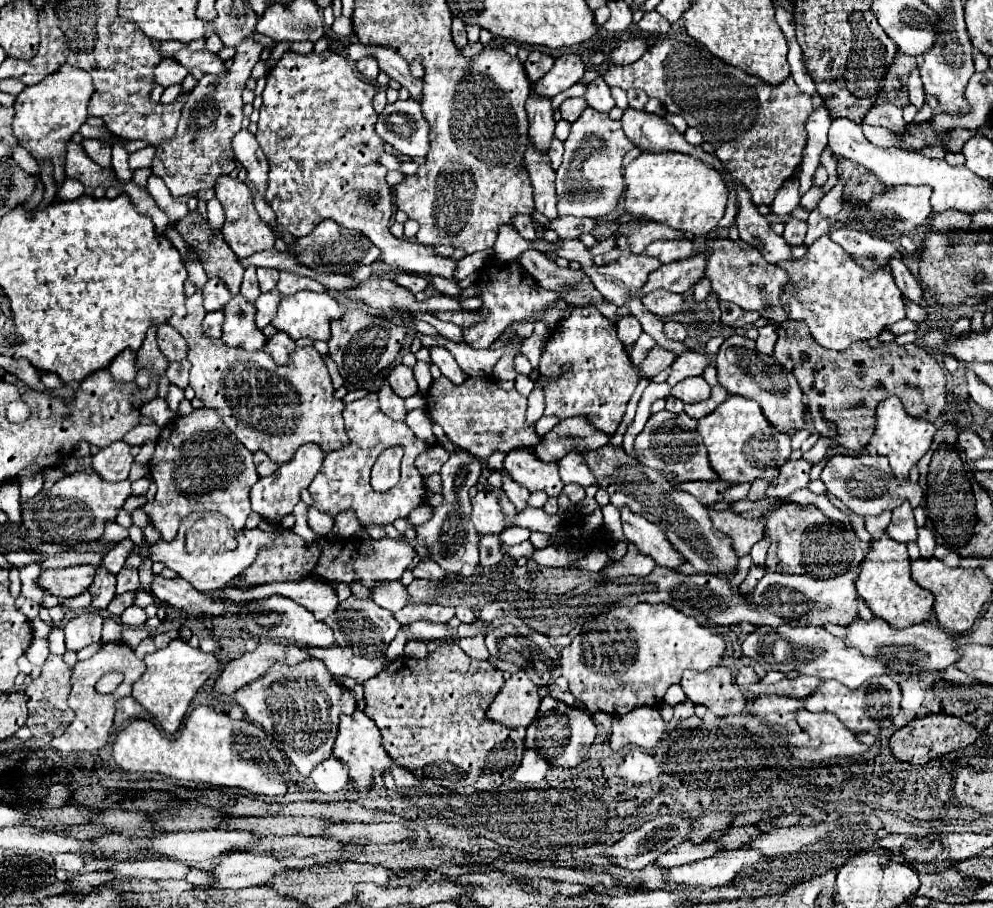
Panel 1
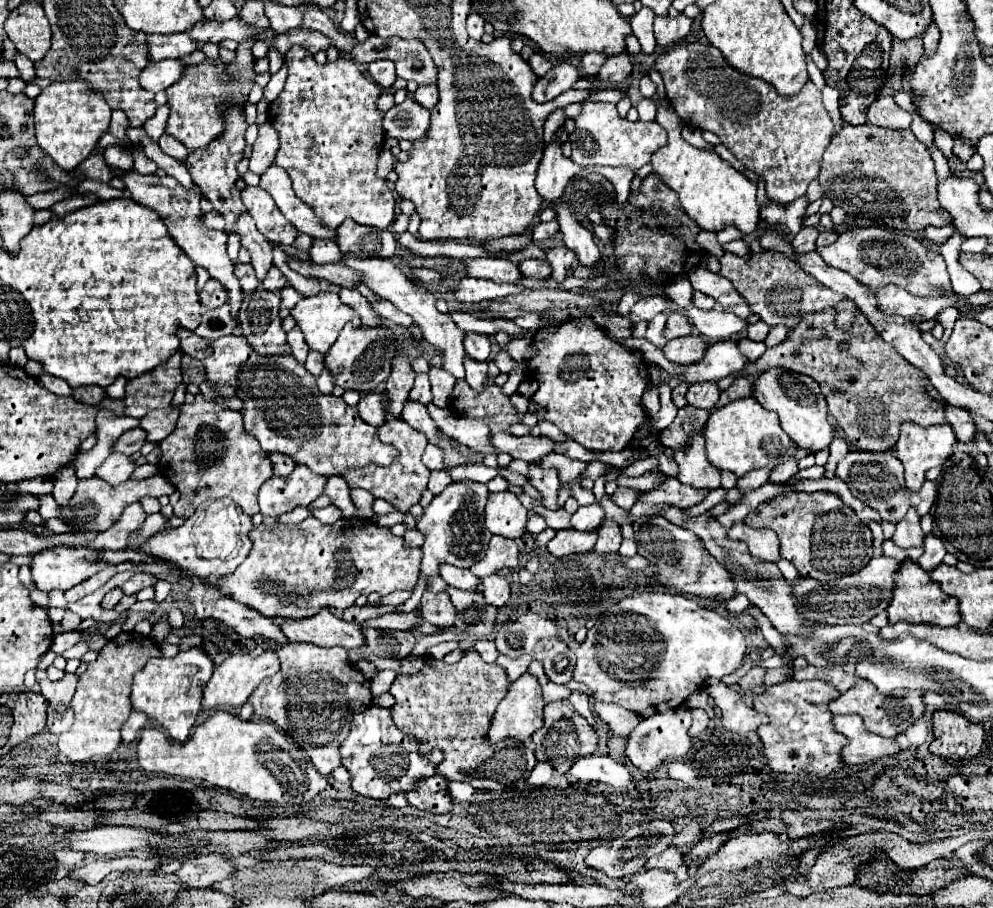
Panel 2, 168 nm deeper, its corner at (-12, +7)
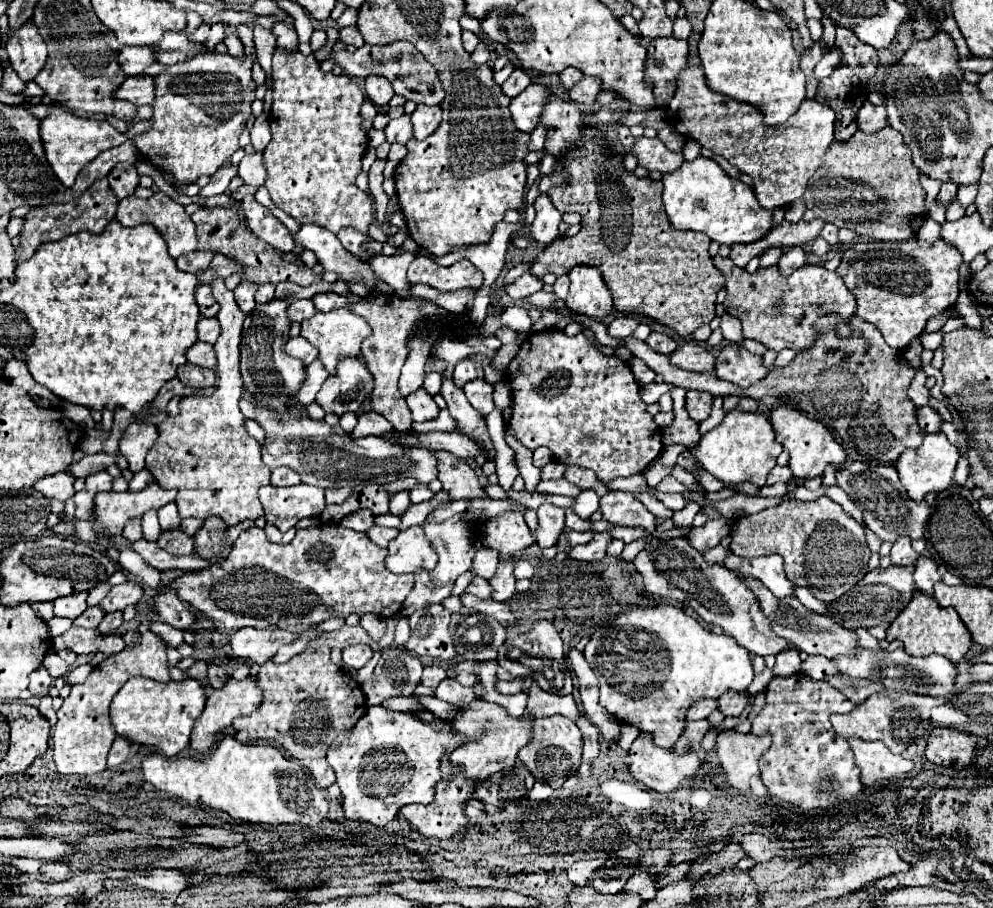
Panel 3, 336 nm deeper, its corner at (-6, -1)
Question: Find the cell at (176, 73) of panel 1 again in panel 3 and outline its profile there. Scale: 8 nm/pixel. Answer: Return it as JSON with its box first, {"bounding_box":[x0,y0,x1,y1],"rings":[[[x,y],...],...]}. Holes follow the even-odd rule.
{"bounding_box":[115,76,155,106],"rings":[[[129,76],[129,78],[125,78],[125,82],[119,86],[115,98],[129,100],[135,106],[151,104],[155,98],[153,76]]]}

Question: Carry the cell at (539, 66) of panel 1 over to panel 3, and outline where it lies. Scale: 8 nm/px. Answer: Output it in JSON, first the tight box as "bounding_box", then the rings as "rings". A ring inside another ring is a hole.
{"bounding_box":[501,68,531,98],"rings":[[[517,68],[517,70],[501,84],[501,88],[503,88],[505,94],[509,94],[511,98],[515,98],[515,96],[521,94],[529,84],[531,84],[531,76],[529,76],[523,68]]]}

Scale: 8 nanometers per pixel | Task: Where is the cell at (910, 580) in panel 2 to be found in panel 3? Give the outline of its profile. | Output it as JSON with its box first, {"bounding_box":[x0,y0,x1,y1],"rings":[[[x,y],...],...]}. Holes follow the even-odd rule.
{"bounding_box":[887,590,971,662],"rings":[[[919,590],[913,592],[913,598],[905,610],[901,610],[901,616],[897,616],[889,630],[887,630],[887,640],[901,640],[905,644],[905,652],[911,656],[927,656],[927,654],[941,654],[949,658],[951,662],[963,662],[967,650],[971,648],[971,634],[957,616],[953,608],[941,608],[935,598],[921,594]]]}

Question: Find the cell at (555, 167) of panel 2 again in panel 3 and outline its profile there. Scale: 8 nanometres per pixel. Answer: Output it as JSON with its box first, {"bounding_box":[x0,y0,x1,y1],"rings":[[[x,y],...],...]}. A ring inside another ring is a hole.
{"bounding_box":[531,194,561,244],"rings":[[[539,194],[535,200],[535,220],[531,224],[531,236],[537,242],[551,244],[559,232],[559,222],[561,222],[561,212],[553,206],[549,194]]]}

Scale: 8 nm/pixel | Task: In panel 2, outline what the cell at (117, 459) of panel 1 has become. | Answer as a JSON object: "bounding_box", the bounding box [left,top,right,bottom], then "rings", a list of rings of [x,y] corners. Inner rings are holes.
{"bounding_box":[95,454,135,484],"rings":[[[111,454],[97,470],[95,470],[95,476],[109,482],[109,484],[121,484],[125,480],[129,480],[131,472],[135,470],[135,464],[123,456],[123,454]]]}

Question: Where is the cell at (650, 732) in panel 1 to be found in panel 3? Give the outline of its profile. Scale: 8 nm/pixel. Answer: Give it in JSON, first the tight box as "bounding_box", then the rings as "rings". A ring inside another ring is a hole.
{"bounding_box":[629,734,699,792],"rings":[[[641,734],[629,750],[631,776],[655,792],[671,792],[685,778],[693,776],[699,768],[699,758],[689,754],[673,754],[671,750],[663,750],[661,746],[653,746],[653,738],[649,734]]]}

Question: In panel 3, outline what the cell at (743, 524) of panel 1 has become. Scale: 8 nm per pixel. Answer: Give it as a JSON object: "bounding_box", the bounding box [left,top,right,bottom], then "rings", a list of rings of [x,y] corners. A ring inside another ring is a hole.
{"bounding_box":[721,536,793,598],"rings":[[[729,536],[721,540],[721,546],[727,550],[725,566],[729,570],[739,570],[747,576],[761,580],[779,598],[793,596],[793,584],[783,572],[783,558],[779,554],[767,554],[761,558],[741,558],[737,554],[729,554]]]}

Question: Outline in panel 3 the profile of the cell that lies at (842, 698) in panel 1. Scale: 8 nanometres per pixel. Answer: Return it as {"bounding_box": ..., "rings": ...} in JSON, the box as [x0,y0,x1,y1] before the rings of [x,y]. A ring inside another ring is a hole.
{"bounding_box":[831,692,941,754],"rings":[[[879,692],[869,696],[865,702],[855,704],[855,708],[849,714],[831,714],[831,724],[835,732],[843,738],[857,736],[863,740],[881,740],[893,754],[901,754],[927,728],[929,714],[935,704],[941,704],[941,700],[933,700],[923,694]]]}

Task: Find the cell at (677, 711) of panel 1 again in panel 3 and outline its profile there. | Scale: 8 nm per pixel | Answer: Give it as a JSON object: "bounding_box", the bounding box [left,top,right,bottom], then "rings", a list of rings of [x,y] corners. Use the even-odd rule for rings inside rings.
{"bounding_box":[685,720,709,750],"rings":[[[689,720],[687,728],[685,728],[685,738],[691,750],[699,750],[701,748],[701,738],[705,736],[705,732],[709,730],[709,722],[707,720]]]}

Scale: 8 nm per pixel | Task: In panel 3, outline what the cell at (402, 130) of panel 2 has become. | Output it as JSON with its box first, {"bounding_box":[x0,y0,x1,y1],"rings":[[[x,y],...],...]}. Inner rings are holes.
{"bounding_box":[385,114,413,144],"rings":[[[403,114],[401,118],[395,118],[391,120],[387,126],[385,126],[385,136],[387,136],[387,142],[393,144],[393,142],[399,142],[399,144],[407,144],[407,140],[413,136],[413,124],[411,124],[411,116],[409,114]]]}

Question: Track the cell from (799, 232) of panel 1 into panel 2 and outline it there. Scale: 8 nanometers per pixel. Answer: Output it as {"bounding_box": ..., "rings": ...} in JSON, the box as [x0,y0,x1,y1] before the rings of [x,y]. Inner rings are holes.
{"bounding_box":[791,228,819,254],"rings":[[[801,228],[801,232],[791,240],[791,248],[797,252],[797,254],[807,254],[807,252],[813,252],[817,246],[815,246],[815,240],[817,240],[819,232],[815,228]]]}

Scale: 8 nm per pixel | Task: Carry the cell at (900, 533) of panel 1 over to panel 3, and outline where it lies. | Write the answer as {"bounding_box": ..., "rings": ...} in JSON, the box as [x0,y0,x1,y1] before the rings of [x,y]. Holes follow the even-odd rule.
{"bounding_box":[891,536,917,566],"rings":[[[909,536],[897,538],[891,548],[891,562],[897,566],[909,566],[915,564],[915,560],[917,560],[917,552],[911,546],[911,538]]]}

